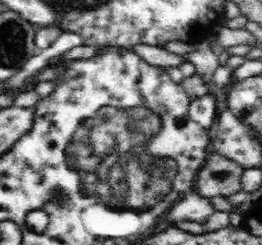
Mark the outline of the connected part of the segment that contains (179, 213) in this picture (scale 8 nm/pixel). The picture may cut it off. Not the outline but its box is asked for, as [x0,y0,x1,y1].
[166,191,216,225]

